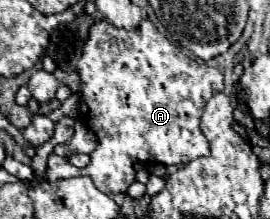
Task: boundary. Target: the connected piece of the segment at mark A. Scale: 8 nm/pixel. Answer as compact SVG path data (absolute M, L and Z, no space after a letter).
M95 18L93 28L83 46L83 56L77 62L77 74L81 78L81 114L87 126L97 134L97 148L91 154L91 162L85 168L73 166L66 158L49 154L45 180L55 182L59 178L89 176L95 186L105 194L127 192L135 178L135 162L159 162L165 166L189 164L199 156L209 156L209 142L199 128L199 118L207 100L223 90L223 74L207 64L199 64L193 56L183 52L159 34L155 24L147 18L133 30L121 30L109 24L105 18Z

